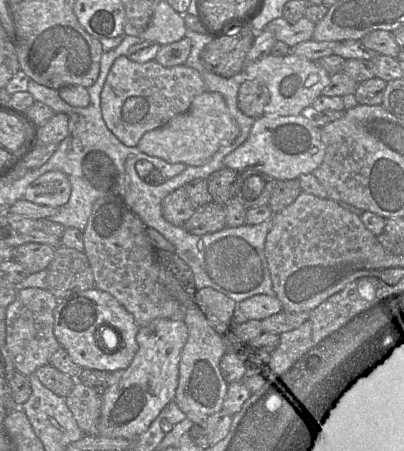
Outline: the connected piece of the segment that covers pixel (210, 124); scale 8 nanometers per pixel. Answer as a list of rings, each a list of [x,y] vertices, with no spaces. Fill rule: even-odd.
[[[205,91],[196,96],[189,109],[170,120],[164,126],[147,131],[138,143],[139,149],[148,155],[159,157],[168,163],[186,166],[202,166],[239,135],[239,126],[229,113],[223,96]]]

